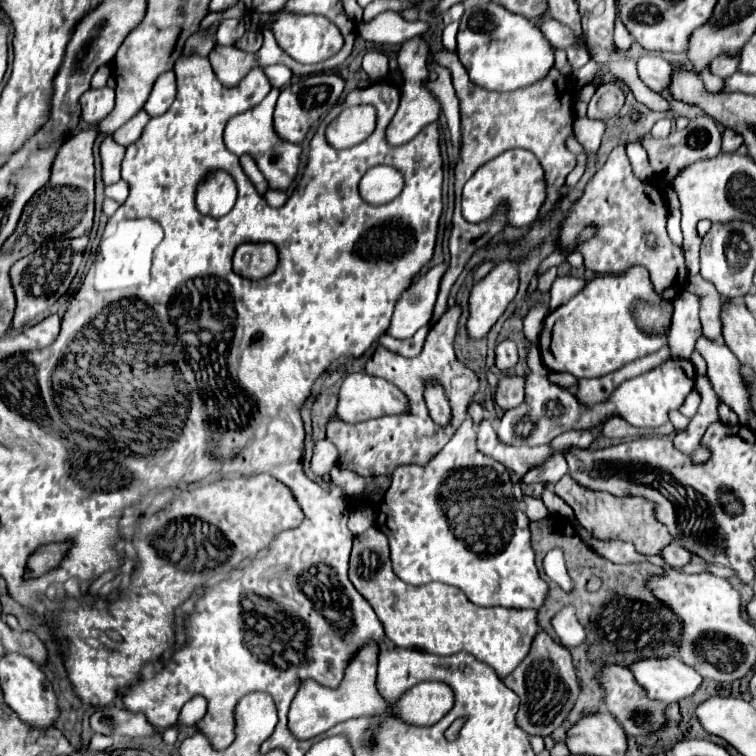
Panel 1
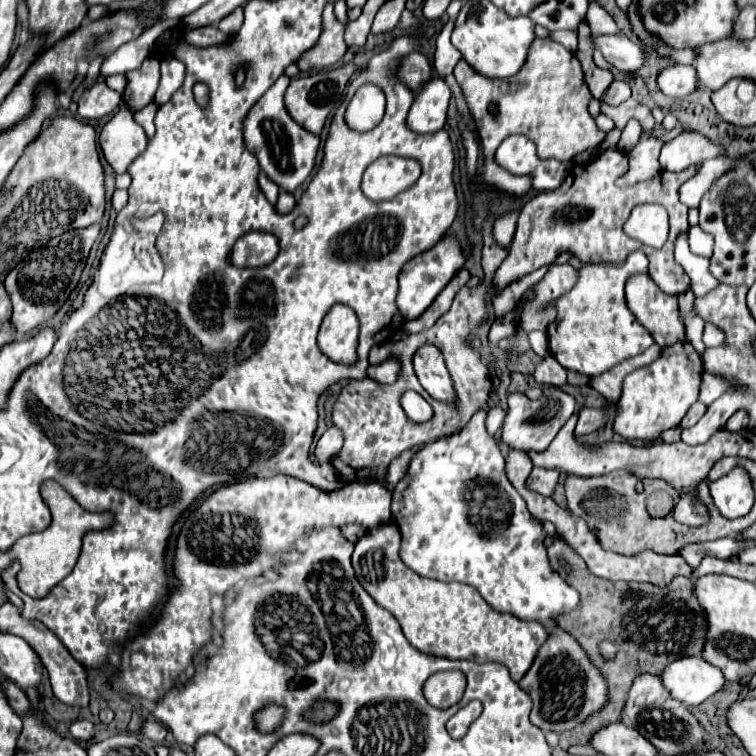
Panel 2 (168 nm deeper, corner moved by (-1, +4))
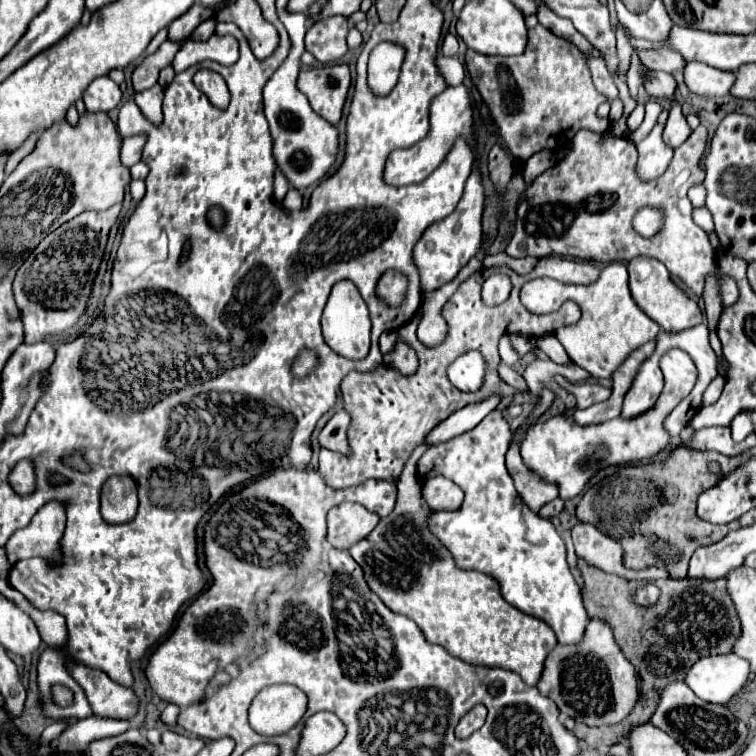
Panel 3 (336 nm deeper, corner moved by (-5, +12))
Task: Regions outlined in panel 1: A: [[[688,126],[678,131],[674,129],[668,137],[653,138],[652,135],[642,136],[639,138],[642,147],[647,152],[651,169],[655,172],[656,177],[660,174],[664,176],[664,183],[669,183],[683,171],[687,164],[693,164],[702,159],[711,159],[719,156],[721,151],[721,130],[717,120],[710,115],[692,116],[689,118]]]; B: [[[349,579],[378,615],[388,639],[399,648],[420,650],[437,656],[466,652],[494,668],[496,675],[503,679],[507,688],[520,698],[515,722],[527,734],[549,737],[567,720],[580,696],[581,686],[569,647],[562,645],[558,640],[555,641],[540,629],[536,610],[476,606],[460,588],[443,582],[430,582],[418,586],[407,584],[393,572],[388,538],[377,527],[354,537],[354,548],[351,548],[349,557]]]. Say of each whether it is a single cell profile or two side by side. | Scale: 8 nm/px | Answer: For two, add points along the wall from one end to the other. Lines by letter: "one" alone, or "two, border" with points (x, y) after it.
A: one
B: two, border (540, 629), (533, 637), (529, 651), (503, 679)

